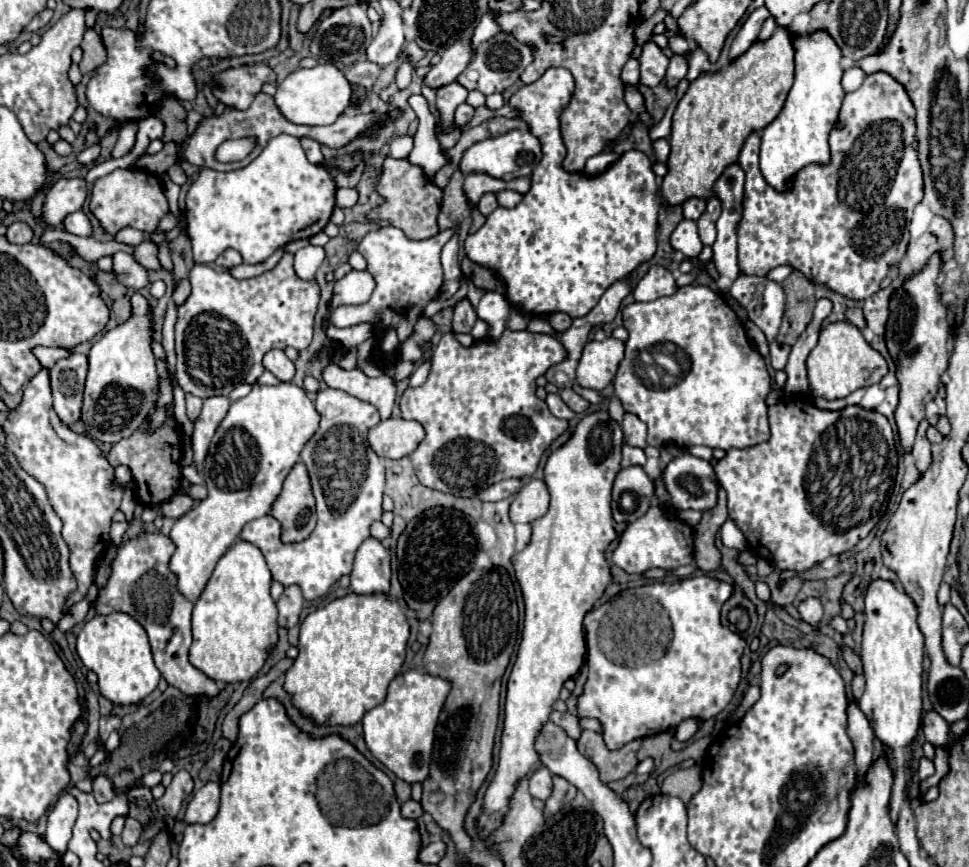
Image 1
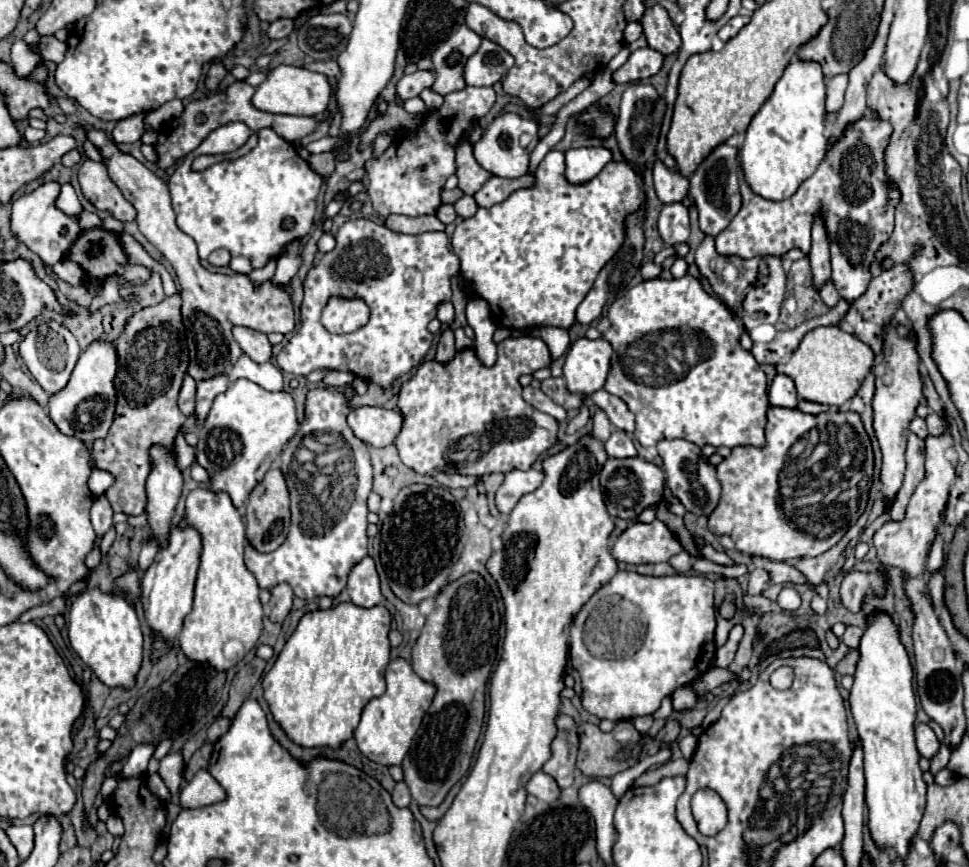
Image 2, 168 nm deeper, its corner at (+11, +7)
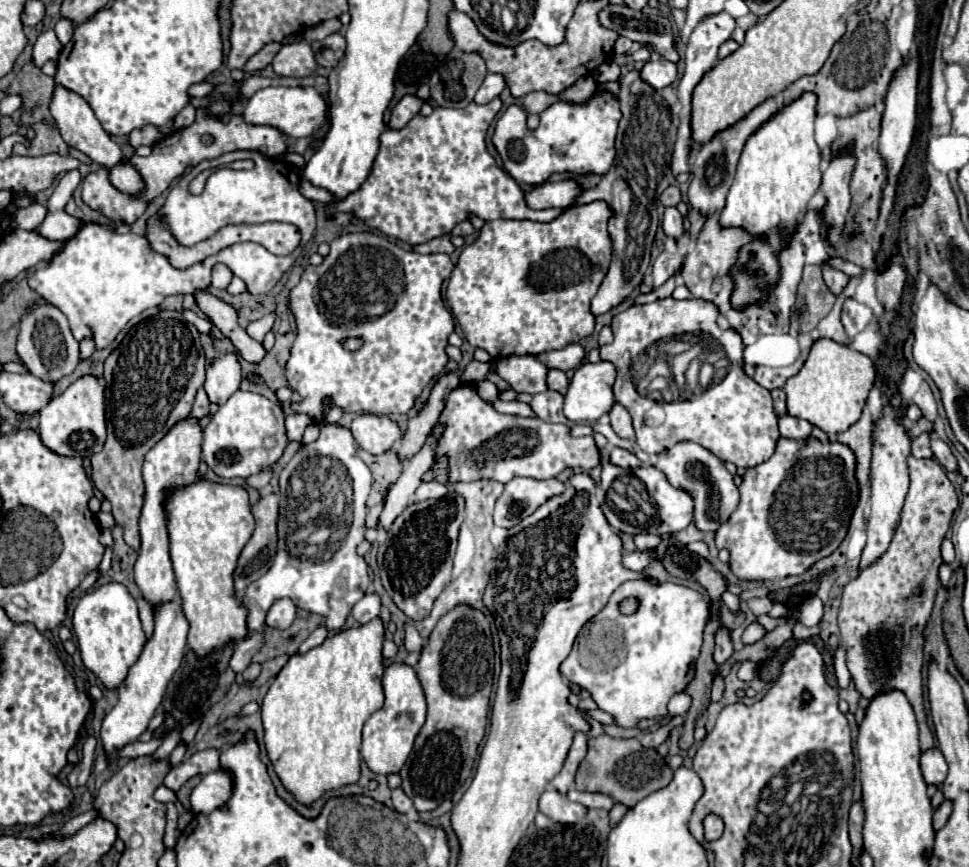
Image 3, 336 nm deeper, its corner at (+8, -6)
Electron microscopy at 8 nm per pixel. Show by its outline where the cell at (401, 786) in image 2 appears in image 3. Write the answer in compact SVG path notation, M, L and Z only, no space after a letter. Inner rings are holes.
M402 789L392 791L392 803L394 803L394 809L398 813L408 813L408 809L412 807L412 799Z

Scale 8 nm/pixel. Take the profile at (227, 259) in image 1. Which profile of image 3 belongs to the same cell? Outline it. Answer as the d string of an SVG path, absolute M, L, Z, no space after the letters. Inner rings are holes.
M218 263L218 265L212 269L212 285L214 285L214 287L226 289L228 283L230 283L230 279L232 279L232 271L230 271L226 265Z

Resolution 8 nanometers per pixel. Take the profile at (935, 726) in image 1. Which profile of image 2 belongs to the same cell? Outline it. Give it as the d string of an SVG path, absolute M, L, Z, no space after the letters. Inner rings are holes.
M917 724L915 726L915 738L917 738L917 750L923 758L931 760L941 748L941 742L937 740L937 736L933 734L933 730L927 724Z

